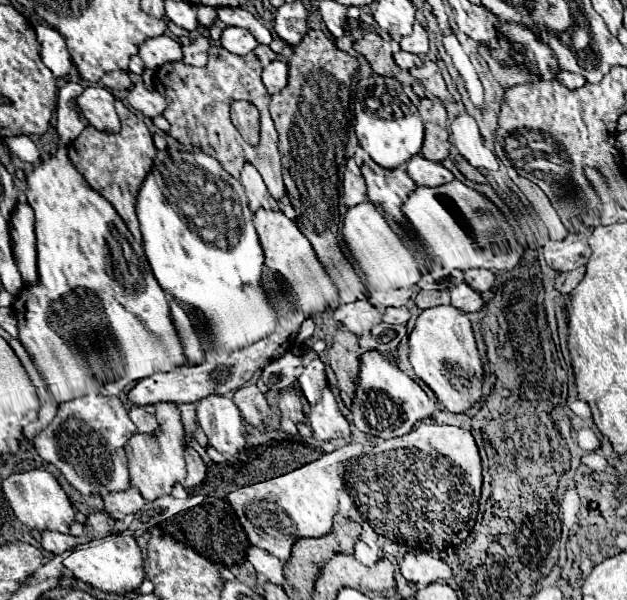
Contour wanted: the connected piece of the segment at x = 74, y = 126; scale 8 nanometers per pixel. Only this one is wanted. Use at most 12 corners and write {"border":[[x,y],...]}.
{"border":[[67,82],[59,90],[59,146],[77,138],[87,126],[77,108],[83,86]]}

